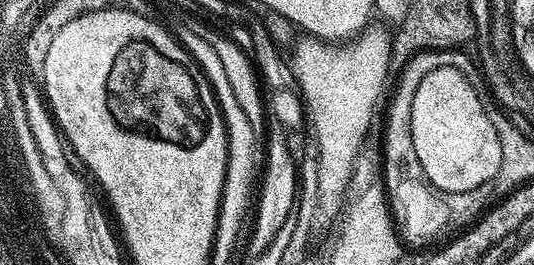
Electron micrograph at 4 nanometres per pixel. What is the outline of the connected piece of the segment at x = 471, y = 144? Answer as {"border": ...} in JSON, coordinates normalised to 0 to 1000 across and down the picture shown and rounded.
{"border":[[[850,257],[807,264],[807,279],[800,279],[800,294],[792,309],[785,309],[781,370],[770,400],[770,506],[777,536],[777,581],[785,581],[785,611],[796,645],[796,675],[805,694],[813,694],[818,709],[828,709],[831,725],[880,725],[891,709],[908,709],[910,698],[929,672],[929,649],[936,634],[934,517],[927,498],[927,483],[919,475],[919,445],[912,445],[908,400],[910,381],[904,374],[903,351],[890,343],[882,325],[882,309],[875,294],[867,294],[867,279],[860,279],[860,264]]]}

